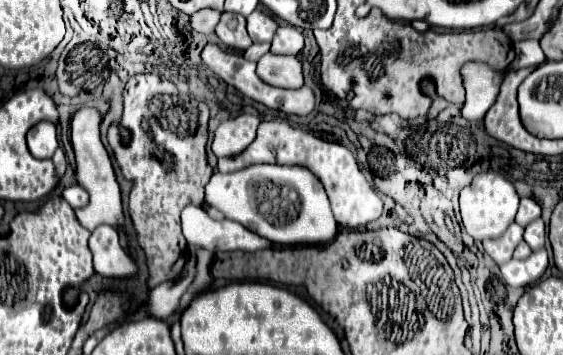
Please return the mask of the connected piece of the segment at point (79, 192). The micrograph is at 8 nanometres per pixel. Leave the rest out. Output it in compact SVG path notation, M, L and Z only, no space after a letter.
M79 184L69 186L69 188L63 192L63 198L69 202L73 209L85 207L89 202L89 194L85 192L85 188L79 186Z

